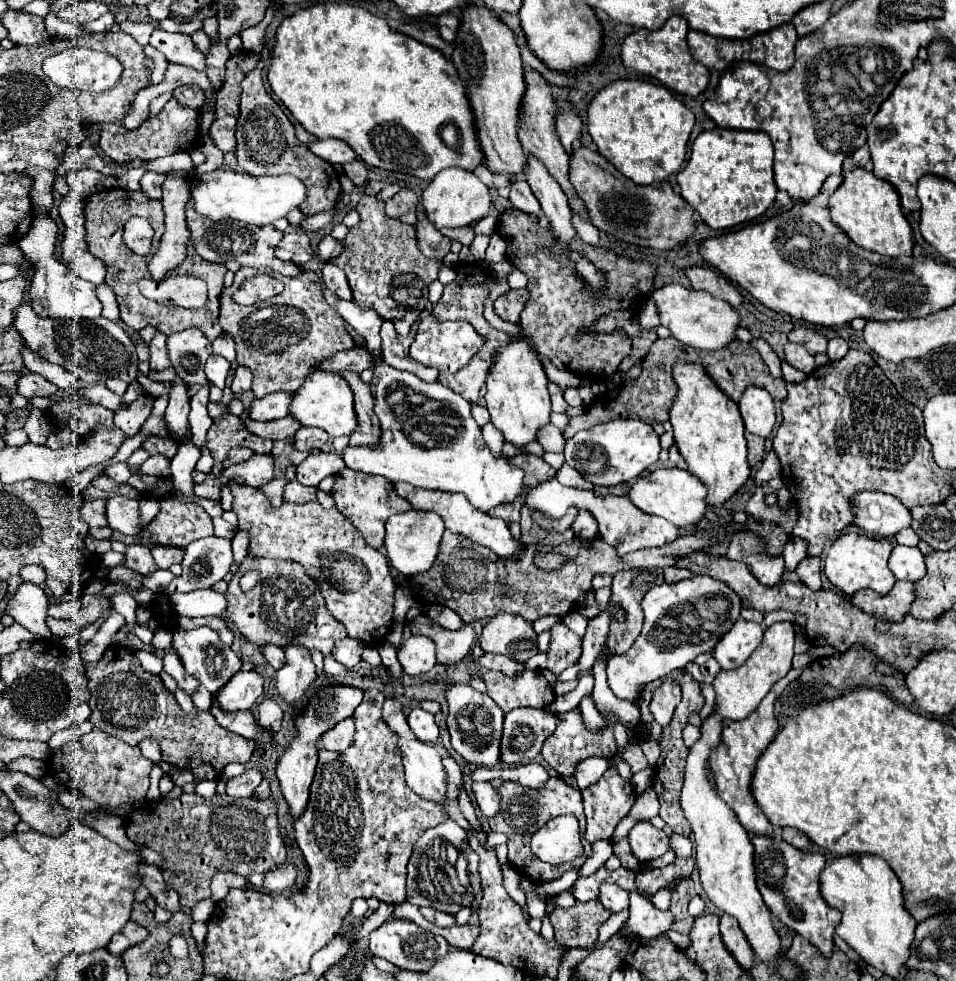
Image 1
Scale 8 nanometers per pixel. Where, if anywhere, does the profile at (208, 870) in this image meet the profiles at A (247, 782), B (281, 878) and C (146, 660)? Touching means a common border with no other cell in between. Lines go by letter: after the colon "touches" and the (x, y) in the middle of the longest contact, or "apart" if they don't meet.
A: touches (244, 798)
B: touches (275, 869)
C: apart

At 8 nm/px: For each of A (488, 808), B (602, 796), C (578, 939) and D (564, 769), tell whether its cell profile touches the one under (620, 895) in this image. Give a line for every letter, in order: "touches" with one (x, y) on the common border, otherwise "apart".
A: apart
B: apart
C: touches (604, 907)
D: apart

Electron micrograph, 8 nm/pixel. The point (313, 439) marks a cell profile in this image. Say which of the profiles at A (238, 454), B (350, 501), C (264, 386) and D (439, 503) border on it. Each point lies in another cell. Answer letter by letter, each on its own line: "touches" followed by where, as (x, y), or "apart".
A: apart
B: apart
C: apart
D: apart

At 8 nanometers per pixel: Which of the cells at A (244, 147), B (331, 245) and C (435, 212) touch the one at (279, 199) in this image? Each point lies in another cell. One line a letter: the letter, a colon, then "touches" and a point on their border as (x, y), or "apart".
A: touches (283, 174)
B: apart
C: apart

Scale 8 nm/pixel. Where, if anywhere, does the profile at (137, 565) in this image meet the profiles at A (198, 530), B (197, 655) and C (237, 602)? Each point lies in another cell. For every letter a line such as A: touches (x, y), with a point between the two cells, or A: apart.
A: touches (143, 542)
B: apart
C: apart

